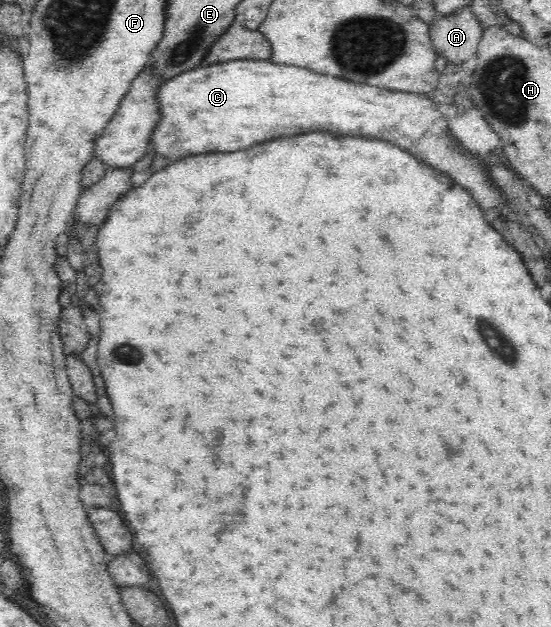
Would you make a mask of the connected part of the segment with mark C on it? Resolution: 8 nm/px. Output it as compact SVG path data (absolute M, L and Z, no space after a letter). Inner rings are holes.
M243 59L187 70L177 78L162 82L156 96L161 118L151 132L151 140L146 149L163 158L177 160L193 154L235 152L239 148L247 148L255 142L263 142L275 136L301 134L307 130L323 128L339 134L377 136L395 142L397 146L415 154L419 160L447 172L455 182L469 188L481 208L489 208L497 202L504 203L498 190L484 176L484 168L474 160L475 153L471 153L463 144L456 144L458 139L452 140L446 118L434 107L432 100L427 100L418 93L390 91L363 83L347 82L325 74L301 70L297 66L281 66L270 60Z

